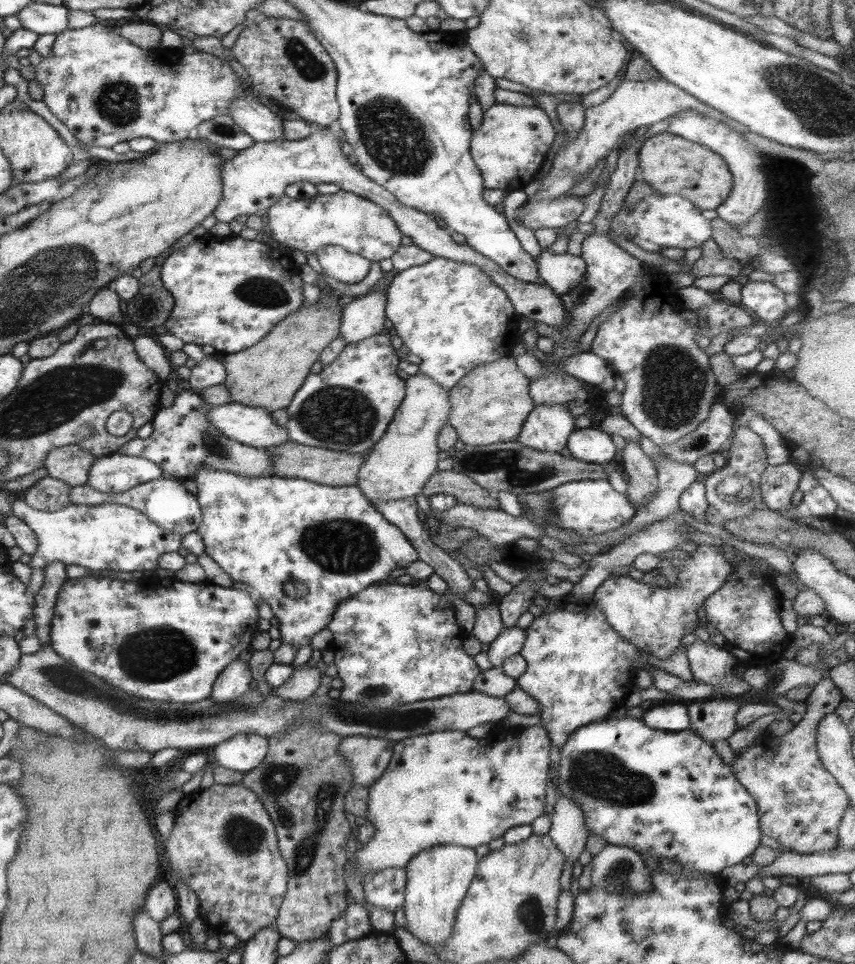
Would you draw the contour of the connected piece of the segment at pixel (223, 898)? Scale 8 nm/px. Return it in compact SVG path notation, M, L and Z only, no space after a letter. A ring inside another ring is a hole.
M214 783L209 788L198 789L192 793L184 794L173 811L173 827L169 839L165 841L164 845L164 856L168 862L170 872L176 875L175 880L187 884L193 890L193 894L195 894L199 902L198 916L202 918L207 926L213 928L216 933L221 935L225 933L235 935L239 942L246 941L261 927L273 926L278 908L286 894L287 867L278 849L279 840L275 835L273 824L263 807L261 801L257 799L257 796L247 788L244 788L240 783L233 785L219 785Z

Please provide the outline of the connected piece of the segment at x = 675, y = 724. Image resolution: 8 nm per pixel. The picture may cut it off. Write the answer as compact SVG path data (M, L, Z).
M673 700L654 703L653 710L645 710L643 722L653 730L681 731L688 728L687 709Z

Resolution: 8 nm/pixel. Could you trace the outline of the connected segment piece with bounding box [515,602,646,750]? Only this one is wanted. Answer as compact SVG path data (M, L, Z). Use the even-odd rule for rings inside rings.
M593 602L587 605L588 611L573 612L561 608L542 612L524 629L524 639L518 652L525 659L526 669L516 678L515 684L535 699L540 725L546 730L550 747L555 746L559 750L569 735L580 726L610 718L609 712L623 706L627 692L637 686L638 678L642 676L640 669L632 665L632 660L638 659L641 664L639 658L646 652L628 640L623 640L609 626L603 613Z

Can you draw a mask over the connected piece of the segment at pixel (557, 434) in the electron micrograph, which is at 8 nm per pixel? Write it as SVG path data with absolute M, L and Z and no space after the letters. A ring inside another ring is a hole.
M567 404L563 405L537 405L531 410L531 413L525 418L521 425L521 430L513 441L517 441L533 450L539 452L561 452L566 447L566 440L569 434L575 430L575 419L571 417Z

